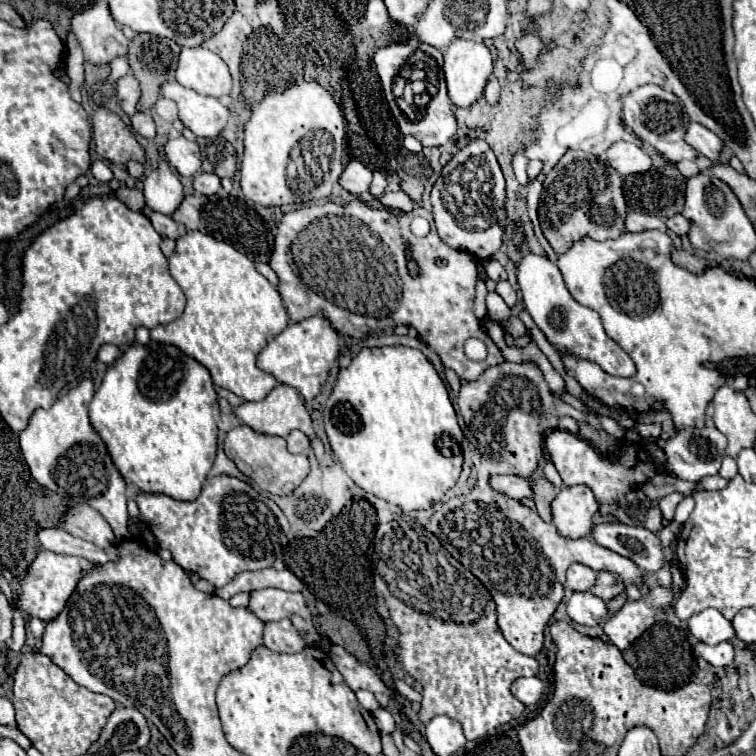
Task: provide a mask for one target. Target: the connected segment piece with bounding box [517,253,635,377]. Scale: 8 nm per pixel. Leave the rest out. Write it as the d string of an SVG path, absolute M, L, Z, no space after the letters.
M525 255L523 261L517 267L517 281L523 295L523 303L527 313L533 317L535 325L545 333L547 341L563 355L573 355L577 359L593 361L597 363L605 373L615 377L633 377L635 375L635 363L631 357L611 339L607 337L599 313L595 313L589 307L579 305L569 289L565 287L563 275L557 269L555 263L551 263L547 257L539 255Z

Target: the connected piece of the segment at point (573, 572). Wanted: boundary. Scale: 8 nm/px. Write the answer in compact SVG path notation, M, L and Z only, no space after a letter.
M573 563L567 569L567 585L573 591L589 591L595 585L595 571L589 569L587 565Z

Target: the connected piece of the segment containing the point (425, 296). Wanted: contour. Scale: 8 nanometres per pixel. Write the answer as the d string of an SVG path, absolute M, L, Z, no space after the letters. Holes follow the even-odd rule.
M353 201L349 205L323 203L287 213L279 223L275 247L269 257L269 267L279 277L277 291L285 303L291 323L299 323L309 317L323 317L331 323L331 327L335 327L335 331L345 337L379 333L395 325L413 325L425 339L425 343L437 351L447 369L453 369L463 381L475 381L485 369L505 361L491 337L481 331L479 319L473 313L477 259L469 251L457 251L443 243L443 239L439 239L437 235L433 221L431 233L427 237L415 237L409 225L417 215L431 217L431 213L423 207L395 217L389 209L371 209L361 201ZM469 337L477 337L487 345L487 359L467 359L467 355L463 353L463 345Z

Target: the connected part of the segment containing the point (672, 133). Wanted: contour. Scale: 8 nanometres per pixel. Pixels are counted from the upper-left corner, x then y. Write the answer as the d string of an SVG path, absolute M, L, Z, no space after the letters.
M643 85L643 87L637 87L635 91L629 91L627 95L623 95L621 105L623 105L623 123L645 145L653 147L665 159L669 159L671 163L677 163L683 159L695 159L697 157L695 149L683 141L689 119L687 119L687 113L685 113L681 101L673 93L665 91L659 85Z

